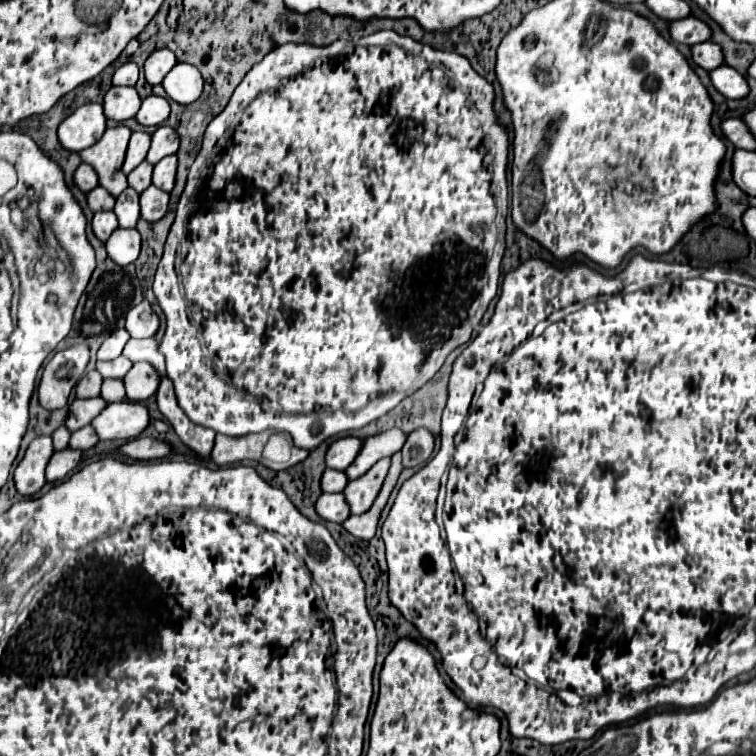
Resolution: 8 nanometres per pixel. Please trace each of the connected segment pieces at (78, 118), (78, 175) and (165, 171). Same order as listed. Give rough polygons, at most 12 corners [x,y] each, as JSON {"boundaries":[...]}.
{"boundaries":[[[84,104],[58,126],[66,150],[102,138],[102,104]],[[80,164],[74,184],[82,192],[98,186],[98,176],[90,164]],[[176,156],[154,166],[152,184],[170,192],[176,176]]]}

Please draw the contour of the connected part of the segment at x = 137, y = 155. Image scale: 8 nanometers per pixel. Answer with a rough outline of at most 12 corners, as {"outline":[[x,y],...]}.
{"outline":[[132,132],[122,172],[130,174],[146,158],[150,134]]}

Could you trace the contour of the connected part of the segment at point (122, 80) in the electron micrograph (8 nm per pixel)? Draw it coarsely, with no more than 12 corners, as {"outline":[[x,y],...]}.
{"outline":[[122,64],[112,78],[114,86],[134,86],[138,64]]}

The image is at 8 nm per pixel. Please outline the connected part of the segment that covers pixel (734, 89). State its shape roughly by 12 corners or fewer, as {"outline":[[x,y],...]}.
{"outline":[[730,66],[708,72],[726,98],[744,98],[748,82]]}

